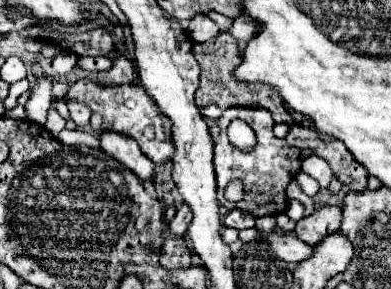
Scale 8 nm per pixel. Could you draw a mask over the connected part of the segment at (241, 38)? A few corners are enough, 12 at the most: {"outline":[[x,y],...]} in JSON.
{"outline":[[233,19],[227,33],[237,39],[240,55],[257,31],[245,19]]}

